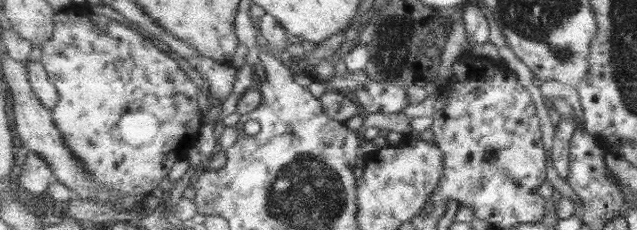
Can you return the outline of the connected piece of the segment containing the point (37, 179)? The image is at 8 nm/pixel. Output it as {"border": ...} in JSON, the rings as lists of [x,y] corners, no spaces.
{"border":[[[33,152],[28,154],[20,174],[21,183],[19,185],[31,192],[34,197],[39,197],[46,193],[49,184],[57,179],[49,163],[41,155]]]}

